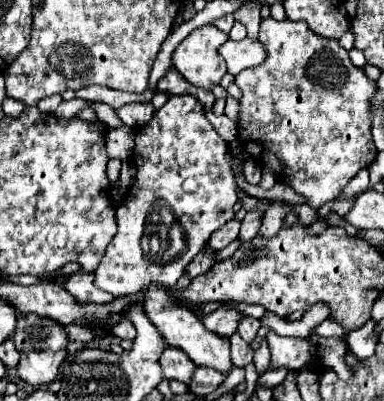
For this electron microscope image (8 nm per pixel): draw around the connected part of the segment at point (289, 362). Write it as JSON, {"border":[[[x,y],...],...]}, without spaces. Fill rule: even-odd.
{"border":[[[269,333],[267,343],[271,349],[269,369],[277,369],[277,367],[303,369],[305,363],[309,361],[309,339],[279,337],[277,333]]]}

